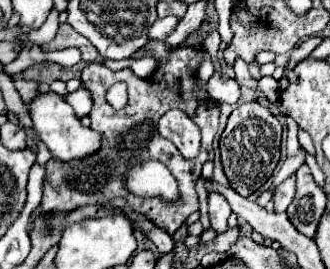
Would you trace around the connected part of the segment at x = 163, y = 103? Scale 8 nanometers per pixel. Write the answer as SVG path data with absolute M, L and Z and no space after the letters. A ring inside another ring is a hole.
M197 29L179 47L167 47L165 41L159 41L139 49L133 59L153 57L157 63L157 67L147 79L137 77L129 67L111 71L103 63L85 65L81 73L81 81L93 93L93 109L89 113L89 119L91 119L91 129L99 131L101 135L101 147L99 151L95 151L95 155L87 155L87 159L79 159L79 163L59 163L53 157L47 161L45 165L47 179L43 183L43 201L41 201L43 213L71 211L83 205L97 205L121 197L127 201L127 205L133 211L149 217L169 235L173 235L183 225L183 221L193 211L199 209L195 181L201 177L203 163L213 159L213 137L219 129L219 109L221 109L221 103L211 101L211 97L205 93L205 85L201 85L201 81L197 79L197 71L207 55L207 51L203 49L203 39L205 35ZM115 83L125 83L129 93L127 105L119 111L113 109L105 99L109 87ZM169 109L189 111L189 117L199 125L203 139L201 139L201 151L195 159L181 157L177 147L171 145L169 139L159 135L157 121ZM143 159L155 159L167 165L167 169L175 175L179 185L179 203L163 203L163 199L139 199L137 195L131 195L127 187L123 187L123 171L127 171L127 167L135 167L135 163L143 163Z

